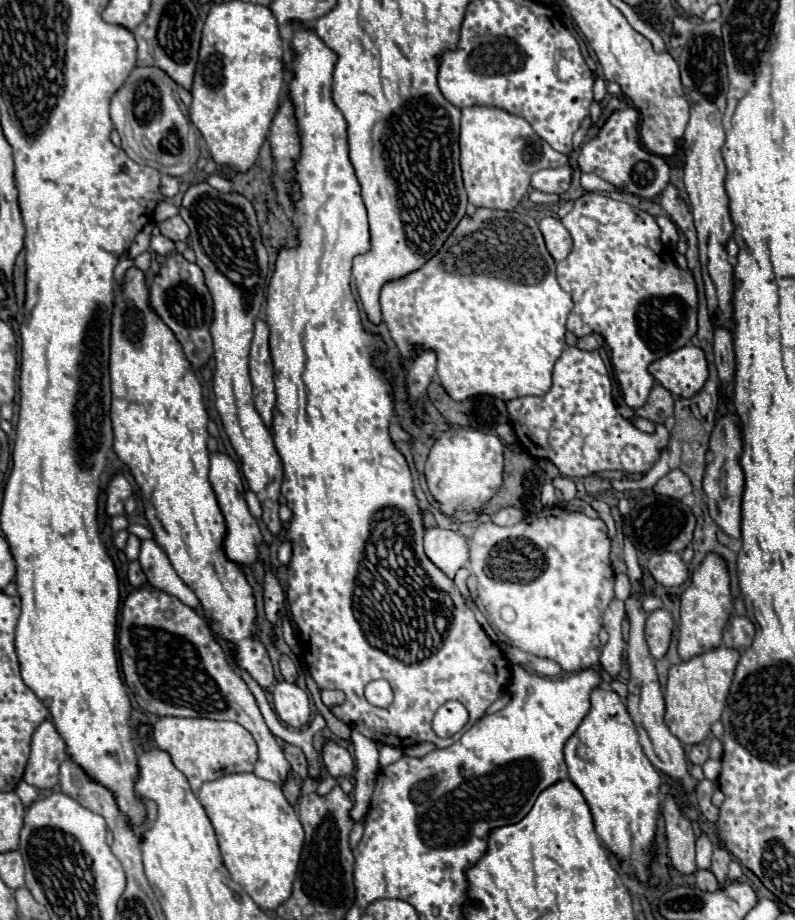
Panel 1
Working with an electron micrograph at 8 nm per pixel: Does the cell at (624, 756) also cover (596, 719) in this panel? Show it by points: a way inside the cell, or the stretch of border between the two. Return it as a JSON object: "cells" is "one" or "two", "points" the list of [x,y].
{"cells":"one","points":[[623,747]]}

